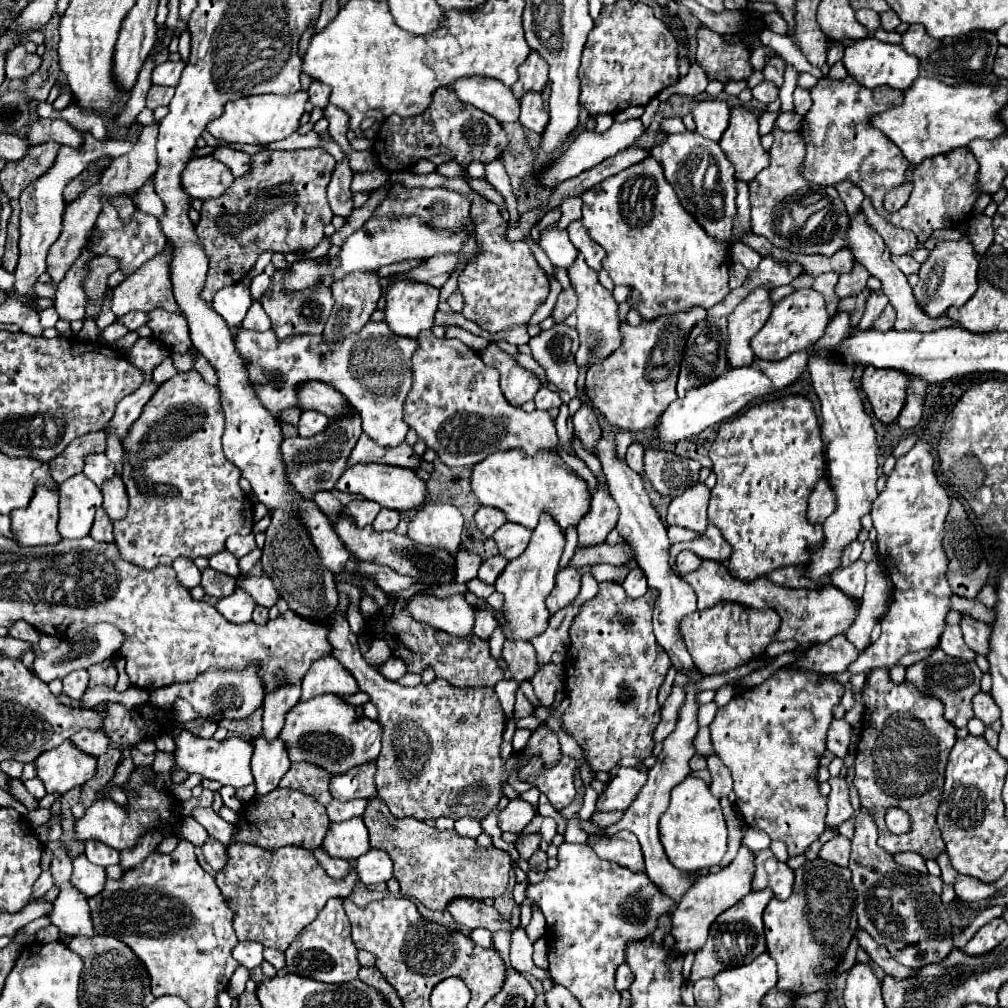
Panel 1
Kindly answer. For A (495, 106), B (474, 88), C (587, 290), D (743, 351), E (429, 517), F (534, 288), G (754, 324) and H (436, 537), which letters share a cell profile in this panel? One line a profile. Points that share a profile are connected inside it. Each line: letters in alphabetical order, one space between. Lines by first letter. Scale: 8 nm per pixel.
A B
C
D G
E H
F

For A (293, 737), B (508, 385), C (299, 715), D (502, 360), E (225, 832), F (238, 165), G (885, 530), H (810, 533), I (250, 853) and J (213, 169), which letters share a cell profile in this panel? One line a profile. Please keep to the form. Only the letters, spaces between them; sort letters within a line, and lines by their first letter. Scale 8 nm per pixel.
A C
B D
E
F
G
H
I
J

